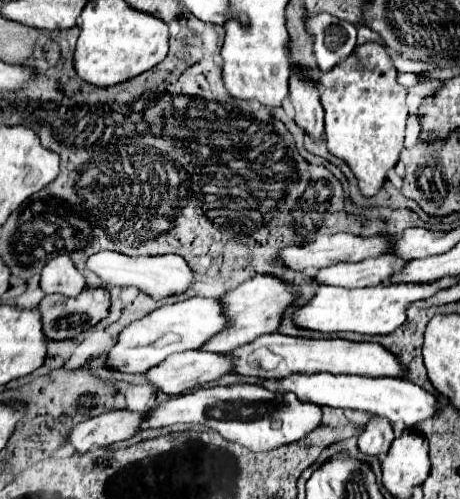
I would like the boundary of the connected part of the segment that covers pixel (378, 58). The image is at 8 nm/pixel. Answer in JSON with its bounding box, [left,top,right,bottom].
[319,42,407,196]

